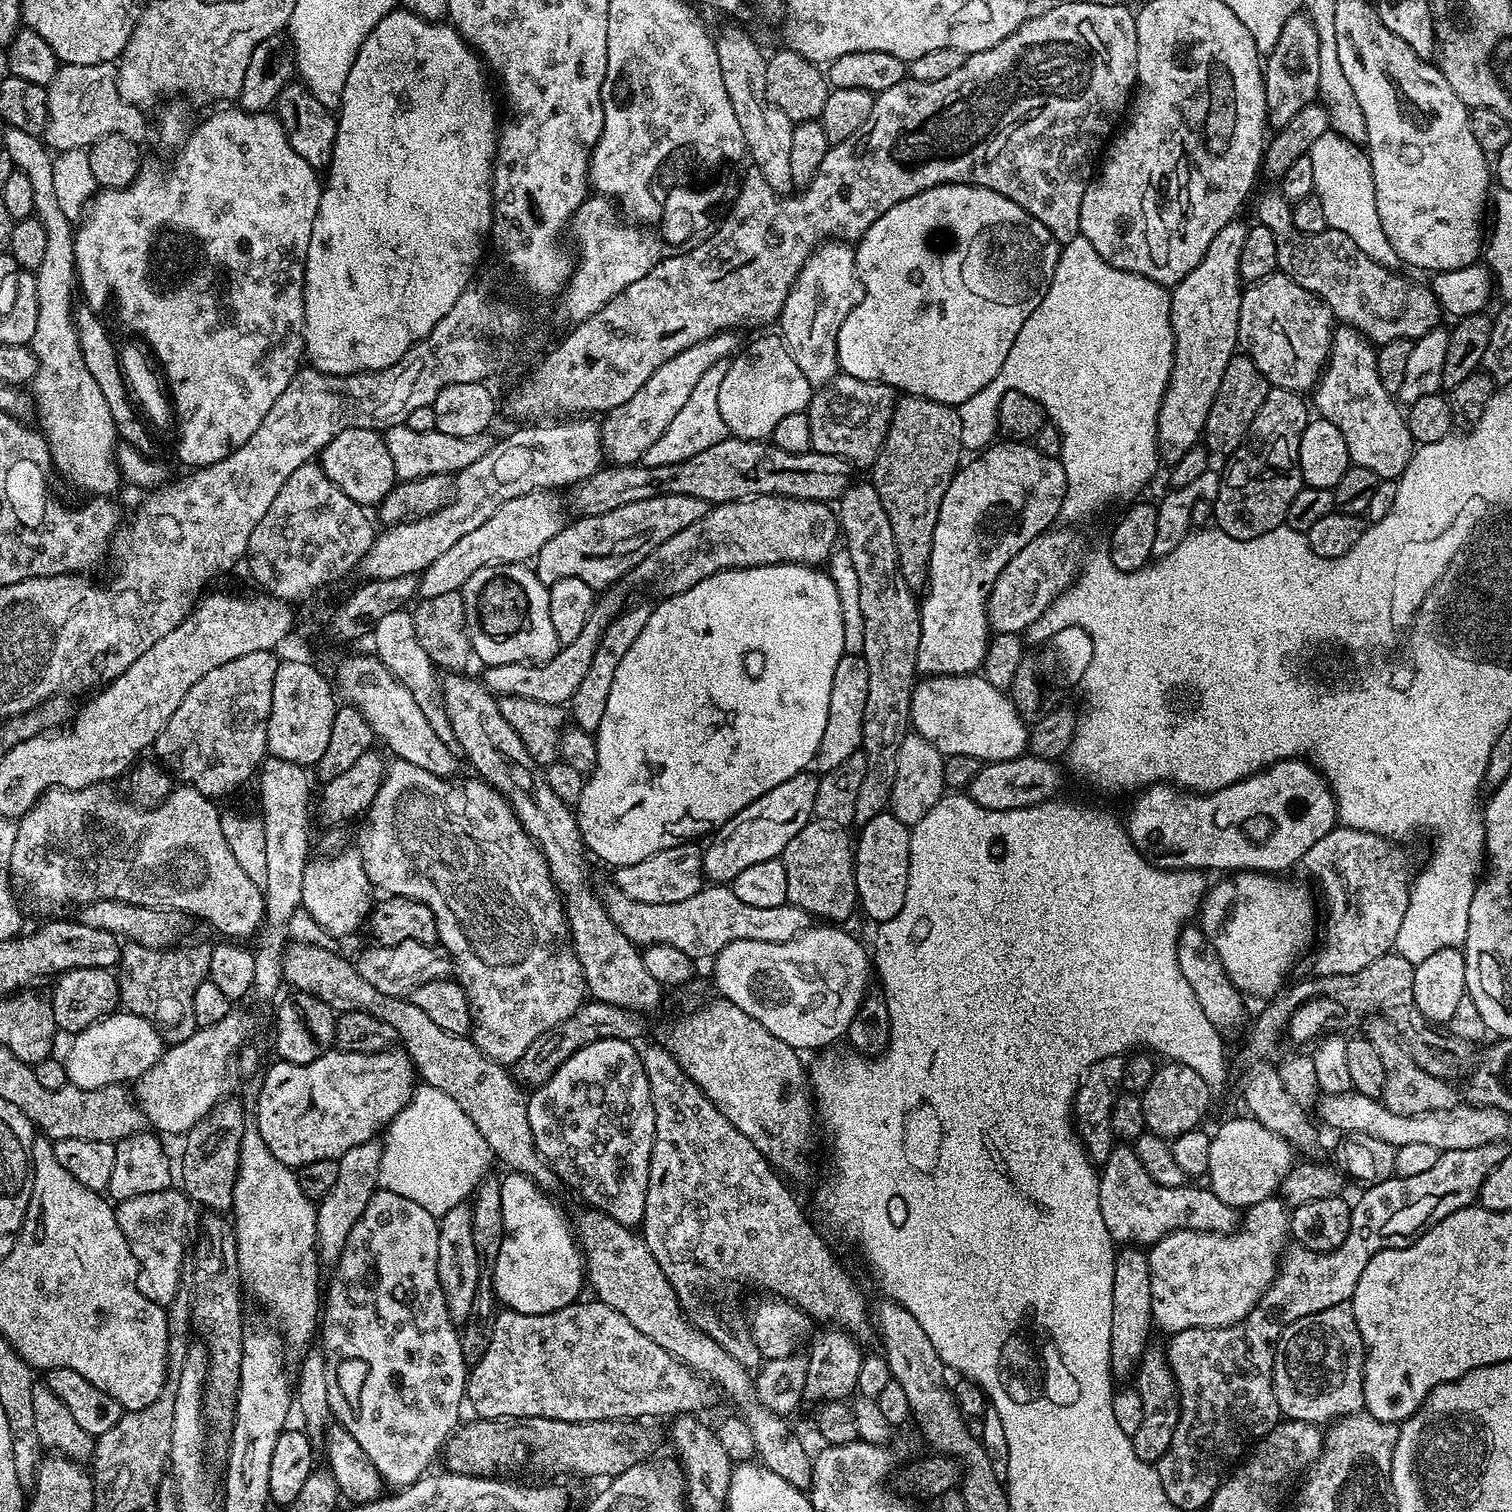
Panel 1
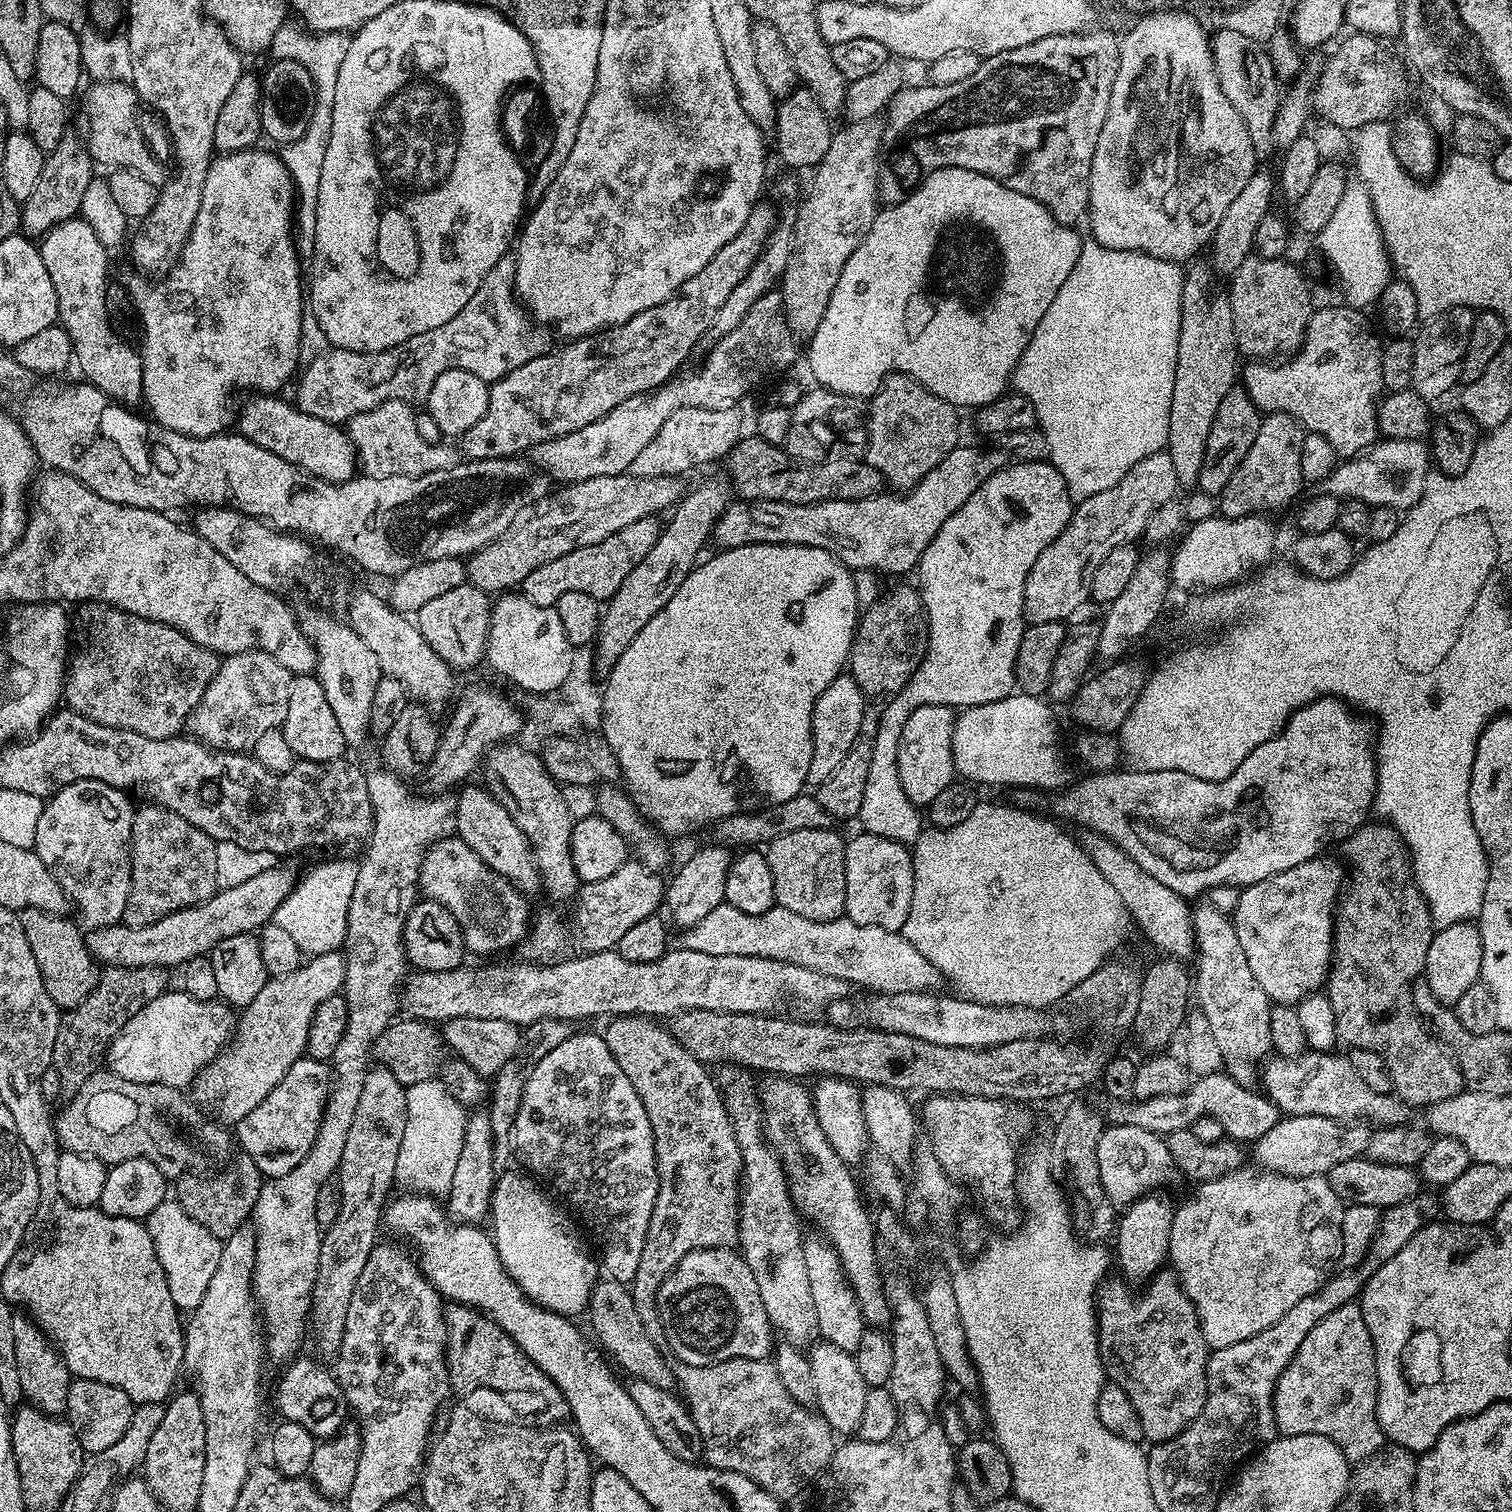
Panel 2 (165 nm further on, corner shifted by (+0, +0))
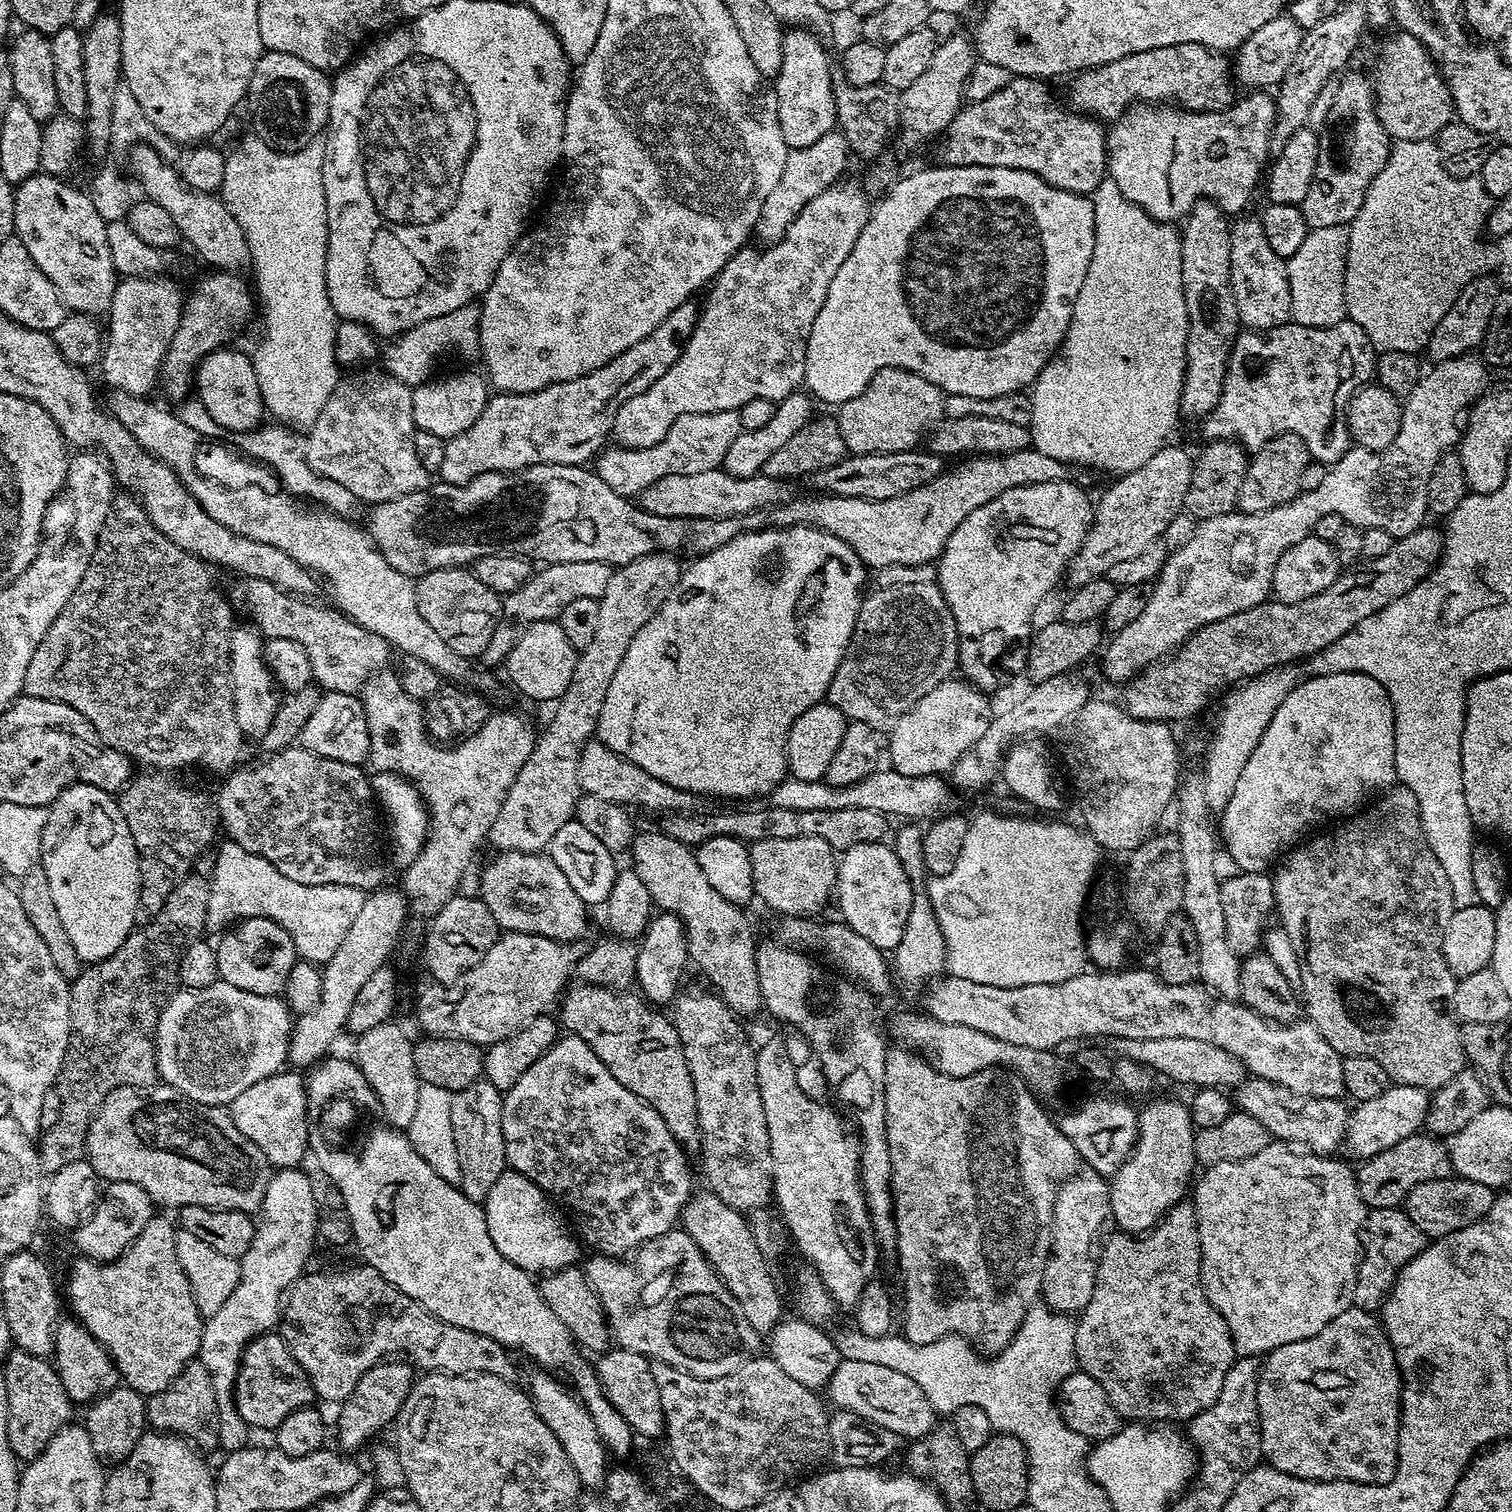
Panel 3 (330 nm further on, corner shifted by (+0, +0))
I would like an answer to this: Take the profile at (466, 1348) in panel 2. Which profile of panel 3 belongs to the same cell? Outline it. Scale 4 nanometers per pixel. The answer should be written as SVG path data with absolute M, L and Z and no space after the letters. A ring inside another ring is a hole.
M361 1263L360 1268L348 1268L345 1272L312 1272L300 1277L292 1285L282 1309L278 1334L286 1342L290 1354L302 1366L312 1384L313 1393L324 1400L342 1402L354 1394L358 1378L385 1358L407 1358L417 1369L429 1372L449 1372L451 1376L490 1374L503 1380L515 1381L516 1368L512 1365L509 1349L486 1334L474 1330L462 1330L462 1326L450 1326L442 1318L432 1316L426 1306L414 1302L398 1286L386 1282L378 1270Z

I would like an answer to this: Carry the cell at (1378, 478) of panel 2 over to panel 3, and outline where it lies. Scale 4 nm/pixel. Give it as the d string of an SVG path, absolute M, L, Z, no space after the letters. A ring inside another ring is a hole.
M1479 355L1455 356L1433 363L1431 367L1429 372L1427 369L1421 375L1418 386L1414 386L1414 390L1407 396L1398 438L1394 438L1394 442L1390 442L1386 450L1371 452L1365 448L1349 447L1348 453L1325 471L1322 482L1316 489L1301 492L1282 506L1261 512L1233 510L1218 518L1199 521L1190 542L1175 549L1164 563L1164 569L1151 585L1142 614L1138 614L1138 618L1134 618L1130 626L1122 626L1122 630L1109 639L1112 641L1107 641L1103 649L1105 678L1113 680L1117 686L1123 685L1136 673L1143 672L1149 664L1171 656L1202 626L1263 604L1272 596L1274 566L1278 566L1278 558L1282 558L1282 554L1286 554L1290 546L1298 546L1302 538L1313 535L1318 526L1318 518L1323 518L1326 514L1338 514L1338 518L1342 518L1345 524L1352 524L1356 528L1381 528L1393 538L1405 536L1422 527L1425 523L1424 516L1429 515L1426 486L1430 486L1430 474L1434 474L1438 458L1459 445L1464 426L1468 423L1468 413L1490 387L1489 365Z

